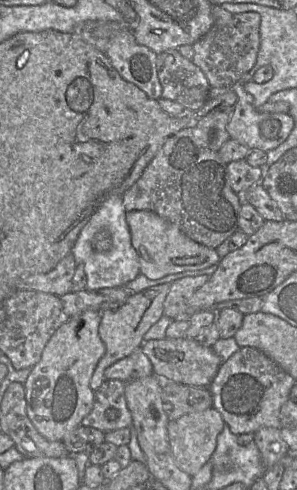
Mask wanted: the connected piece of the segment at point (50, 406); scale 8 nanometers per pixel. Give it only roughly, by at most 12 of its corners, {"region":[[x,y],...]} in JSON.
{"region":[[101,312],[69,318],[23,384],[27,416],[62,441],[92,410]]}

